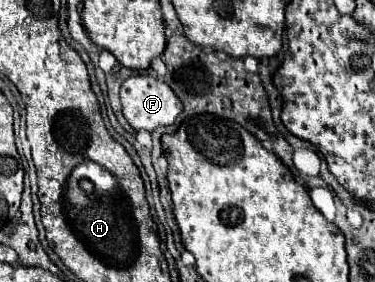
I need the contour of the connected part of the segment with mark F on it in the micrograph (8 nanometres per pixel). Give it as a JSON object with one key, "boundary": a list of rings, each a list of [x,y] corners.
{"boundary":[[[129,76],[121,84],[123,116],[135,130],[169,126],[181,114],[181,100],[173,90],[153,76]]]}

